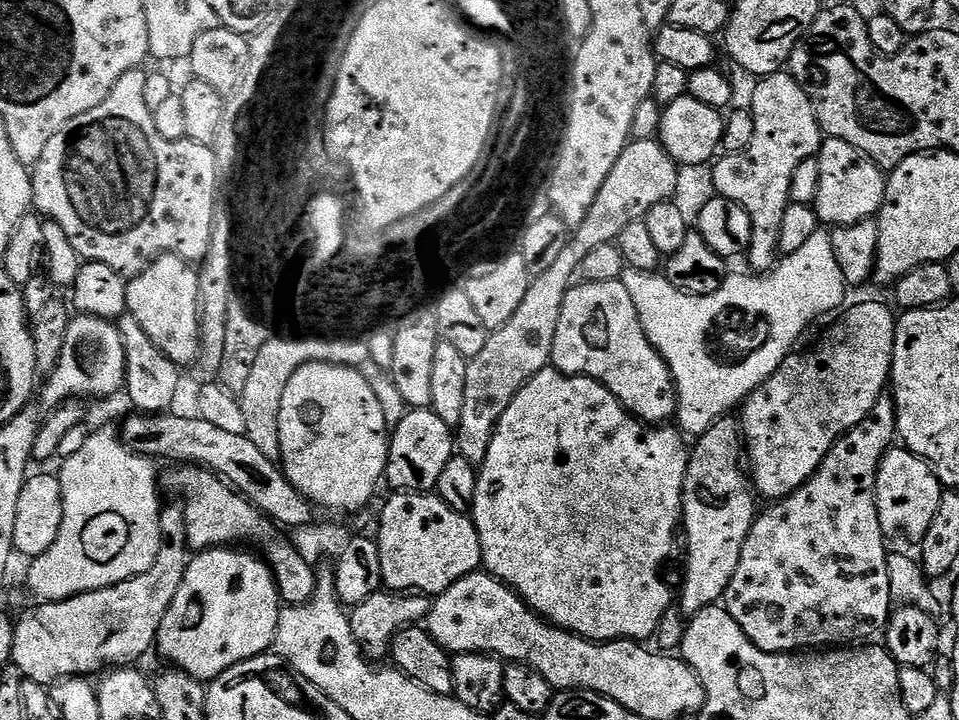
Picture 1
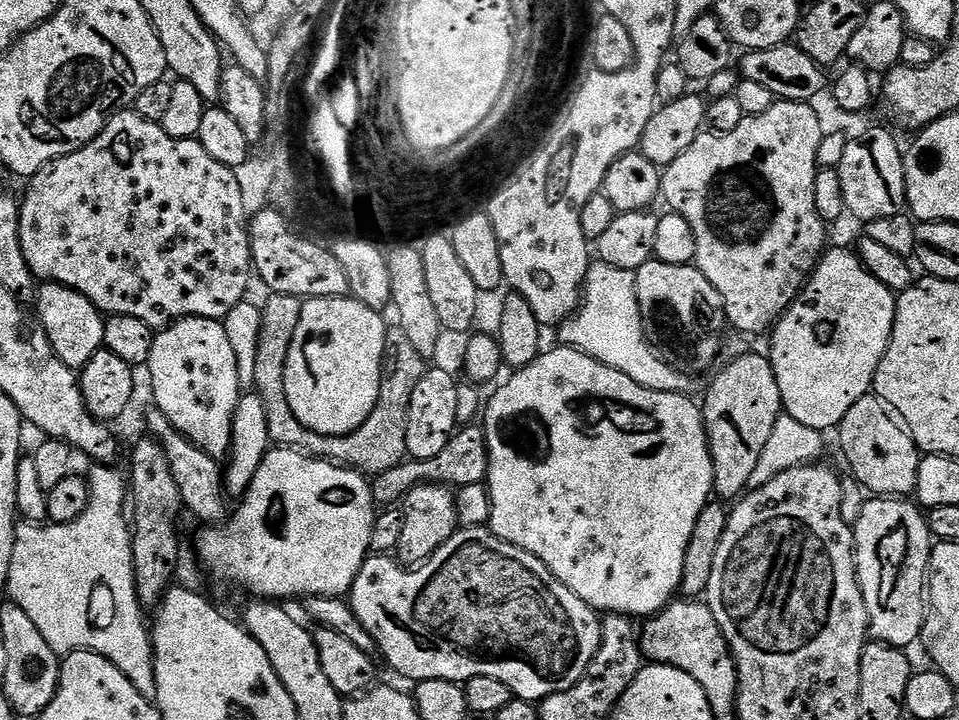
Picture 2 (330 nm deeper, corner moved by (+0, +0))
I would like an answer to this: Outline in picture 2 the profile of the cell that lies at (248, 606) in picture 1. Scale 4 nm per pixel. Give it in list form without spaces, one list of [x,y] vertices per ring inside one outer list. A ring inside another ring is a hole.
[[[276,446],[264,455],[258,474],[254,474],[239,504],[240,509],[237,512],[235,509],[227,522],[205,527],[196,540],[196,552],[214,579],[229,580],[240,588],[248,588],[249,597],[273,602],[288,602],[284,600],[292,600],[295,596],[344,598],[351,593],[370,555],[378,515],[369,477],[363,472]]]

